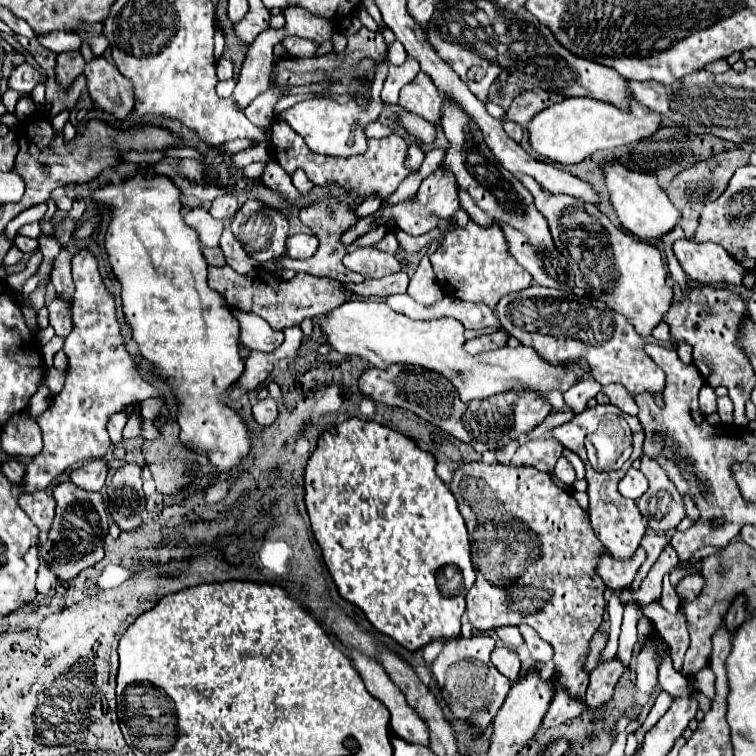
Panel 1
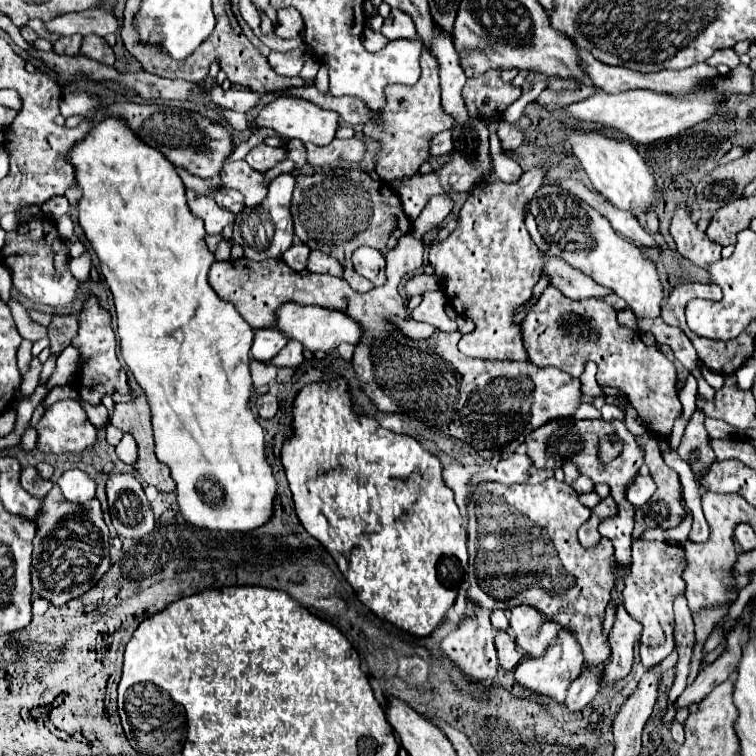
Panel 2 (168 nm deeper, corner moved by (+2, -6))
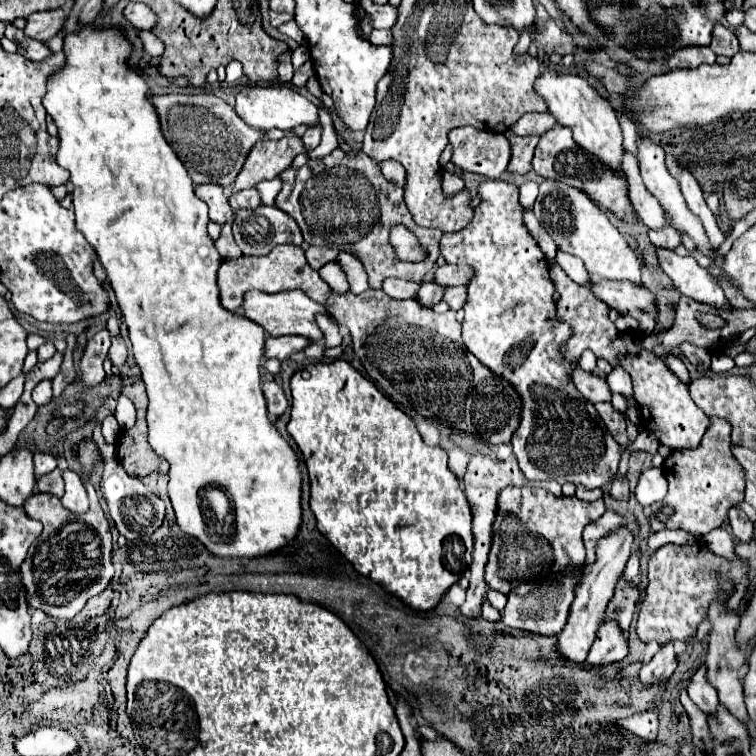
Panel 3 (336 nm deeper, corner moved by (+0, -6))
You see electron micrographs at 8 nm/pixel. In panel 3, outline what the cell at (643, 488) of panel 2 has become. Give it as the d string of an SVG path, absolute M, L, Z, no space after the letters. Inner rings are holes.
M647 469L641 473L637 489L635 489L637 501L641 505L653 505L657 501L661 501L667 495L667 483L665 483L665 475L663 469Z

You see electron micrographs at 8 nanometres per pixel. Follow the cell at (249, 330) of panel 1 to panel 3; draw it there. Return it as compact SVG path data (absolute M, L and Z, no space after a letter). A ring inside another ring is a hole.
M289 335L289 337L267 337L265 341L265 357L271 359L287 359L291 353L297 353L297 351L303 351L307 347L309 339L305 337L299 337L299 335Z

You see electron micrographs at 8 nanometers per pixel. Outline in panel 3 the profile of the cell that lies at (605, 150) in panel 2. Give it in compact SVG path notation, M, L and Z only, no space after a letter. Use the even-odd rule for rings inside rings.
M545 69L541 71L541 79L537 79L537 91L547 101L549 111L557 119L557 123L573 131L573 139L581 149L585 149L601 165L605 165L619 177L625 175L623 173L625 147L623 147L623 133L621 133L617 113L583 77L573 75L573 73Z

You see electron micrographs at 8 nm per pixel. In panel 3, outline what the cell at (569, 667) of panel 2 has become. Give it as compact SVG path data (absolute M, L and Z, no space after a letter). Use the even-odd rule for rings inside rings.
M627 529L621 531L613 531L613 535L607 535L605 539L601 539L601 543L597 543L597 561L593 565L589 565L583 571L581 583L575 589L575 601L571 605L569 617L567 617L567 625L563 627L563 631L557 635L557 653L569 661L569 663L583 663L585 655L589 651L589 647L595 641L597 629L601 625L603 619L603 611L613 595L615 583L619 581L627 559L631 557L631 545L633 545L633 535Z

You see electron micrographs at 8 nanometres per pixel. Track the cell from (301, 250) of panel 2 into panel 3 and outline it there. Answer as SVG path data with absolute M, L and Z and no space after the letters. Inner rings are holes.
M307 247L307 251L305 251L307 263L309 263L313 269L321 269L321 267L323 267L325 263L329 263L335 255L337 255L337 251L325 249L325 247Z

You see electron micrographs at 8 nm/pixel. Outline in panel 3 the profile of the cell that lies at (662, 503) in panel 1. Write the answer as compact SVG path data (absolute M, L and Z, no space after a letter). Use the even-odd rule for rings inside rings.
M709 417L709 427L697 449L673 451L663 463L669 491L661 503L651 505L653 531L683 529L695 537L721 527L729 507L743 499L745 471L731 455L731 425L721 417Z

